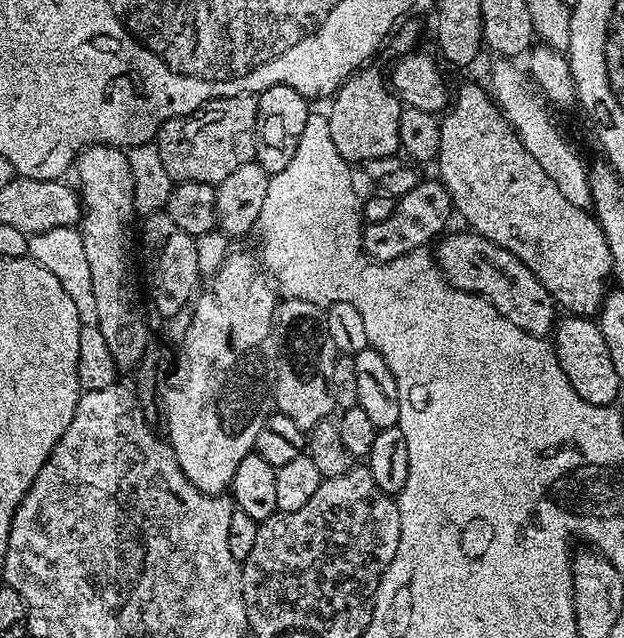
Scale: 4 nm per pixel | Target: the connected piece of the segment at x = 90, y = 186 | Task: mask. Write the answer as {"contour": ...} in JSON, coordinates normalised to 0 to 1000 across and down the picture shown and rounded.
{"contour":[[[155,226],[141,229],[123,245],[119,254],[120,271],[123,281],[135,288],[135,296],[127,298],[131,345],[125,357],[131,368],[131,387],[138,393],[138,412],[144,418],[144,444],[154,483],[152,508],[159,509],[170,531],[170,544],[176,547],[188,580],[212,582],[240,539],[237,503],[224,480],[228,447],[221,439],[215,359],[210,359],[212,340],[220,339],[215,324],[215,274],[197,232]]]}

